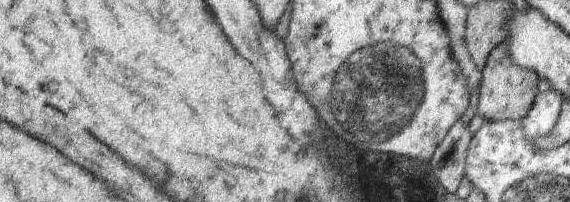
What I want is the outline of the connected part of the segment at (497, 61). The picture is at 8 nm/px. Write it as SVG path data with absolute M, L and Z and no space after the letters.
M508 38L494 47L494 50L488 55L481 73L477 112L486 122L518 120L528 114L539 92L538 82L540 78L533 70L518 66L513 61Z

